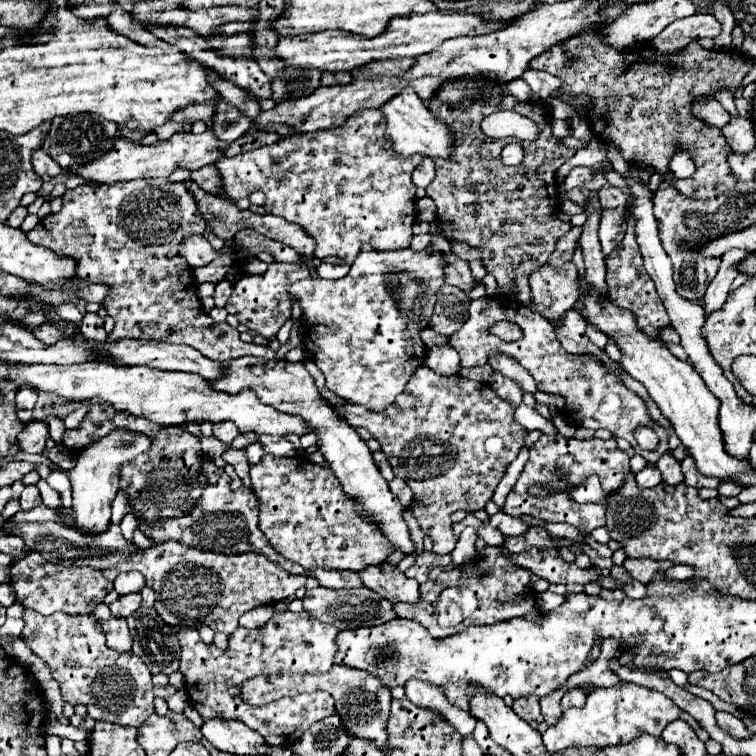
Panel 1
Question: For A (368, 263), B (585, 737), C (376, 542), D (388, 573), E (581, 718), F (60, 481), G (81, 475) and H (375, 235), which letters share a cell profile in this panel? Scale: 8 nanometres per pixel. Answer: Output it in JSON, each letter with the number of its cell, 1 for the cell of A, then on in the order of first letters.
{"A":1,"B":2,"C":3,"D":4,"E":2,"F":5,"G":6,"H":7}

